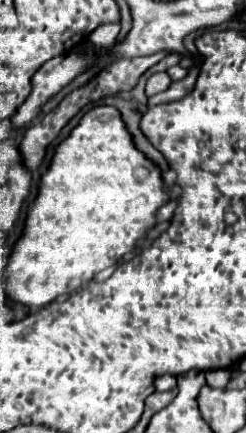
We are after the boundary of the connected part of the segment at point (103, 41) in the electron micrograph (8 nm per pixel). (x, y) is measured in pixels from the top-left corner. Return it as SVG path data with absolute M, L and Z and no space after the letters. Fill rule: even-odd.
M105 23L101 27L97 27L91 35L89 35L89 41L93 45L99 45L99 47L109 47L111 43L117 41L117 35L121 31L121 25L119 23Z

